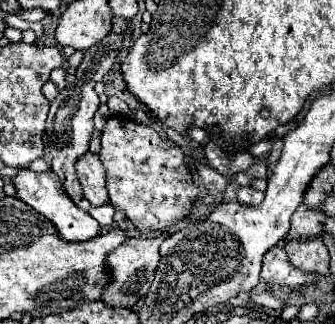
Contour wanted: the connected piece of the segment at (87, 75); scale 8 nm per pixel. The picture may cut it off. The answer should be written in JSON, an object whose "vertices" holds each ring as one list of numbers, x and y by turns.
{"vertices":[[114,18,112,34,108,34,100,44,96,44,96,46,92,46,84,52,84,60,82,60,80,68,70,78,68,86,64,90,60,90,56,100,50,104,50,112,48,112,48,120,46,120,46,138,50,138,48,140,48,152,52,156,52,162,50,162,52,172,58,174,66,194,84,212,88,212,92,206,90,206,90,202,86,202,86,198,82,194,82,186,78,182,78,174,76,174,74,164,78,162,78,158,82,154,88,152,88,138,92,138,92,130,94,130,92,116,100,106,100,98,94,92,94,84,104,80,104,76,108,76,120,48,130,48,132,46,132,30,134,30,134,26,132,26,130,20]]}

